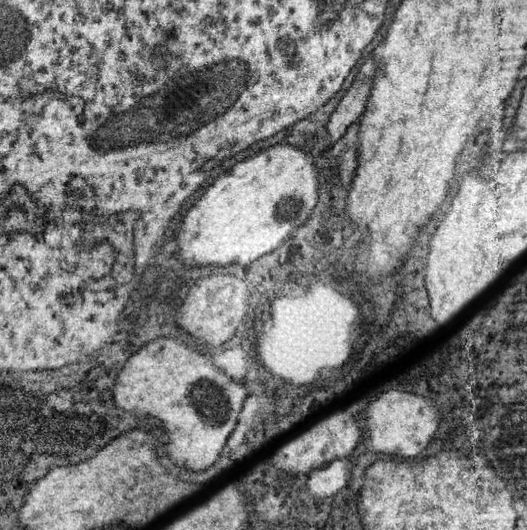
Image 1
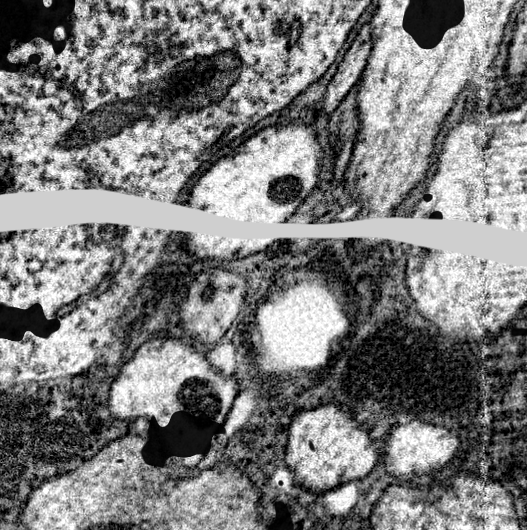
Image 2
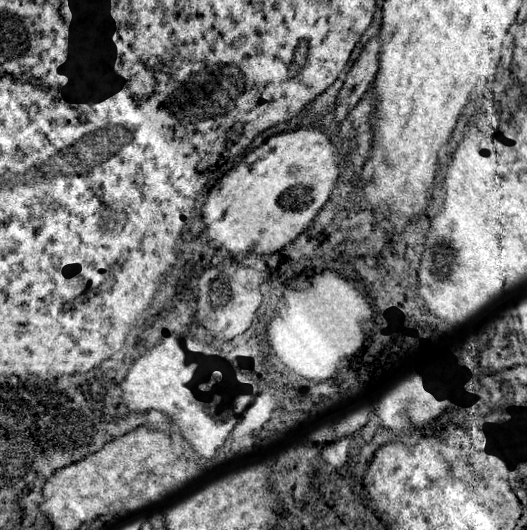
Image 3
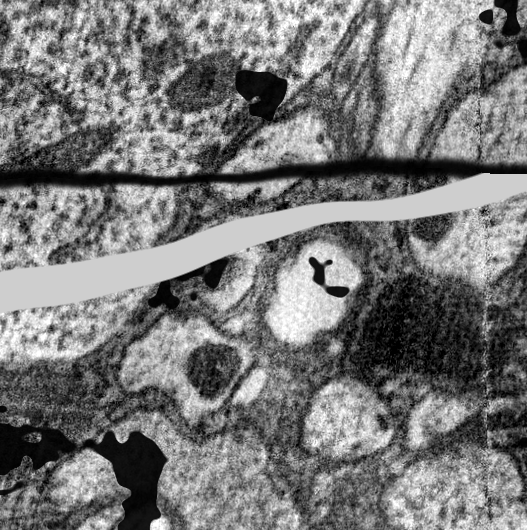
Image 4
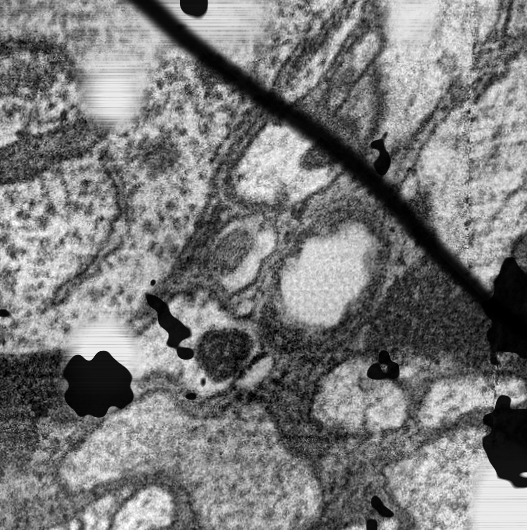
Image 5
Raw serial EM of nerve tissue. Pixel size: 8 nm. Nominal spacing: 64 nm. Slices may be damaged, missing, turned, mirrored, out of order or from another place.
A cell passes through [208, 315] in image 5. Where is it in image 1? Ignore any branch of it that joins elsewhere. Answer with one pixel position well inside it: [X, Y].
[182, 388]

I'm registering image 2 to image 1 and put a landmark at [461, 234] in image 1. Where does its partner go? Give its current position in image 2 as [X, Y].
[449, 206]

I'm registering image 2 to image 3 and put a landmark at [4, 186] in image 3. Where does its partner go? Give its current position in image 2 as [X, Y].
[0, 163]

